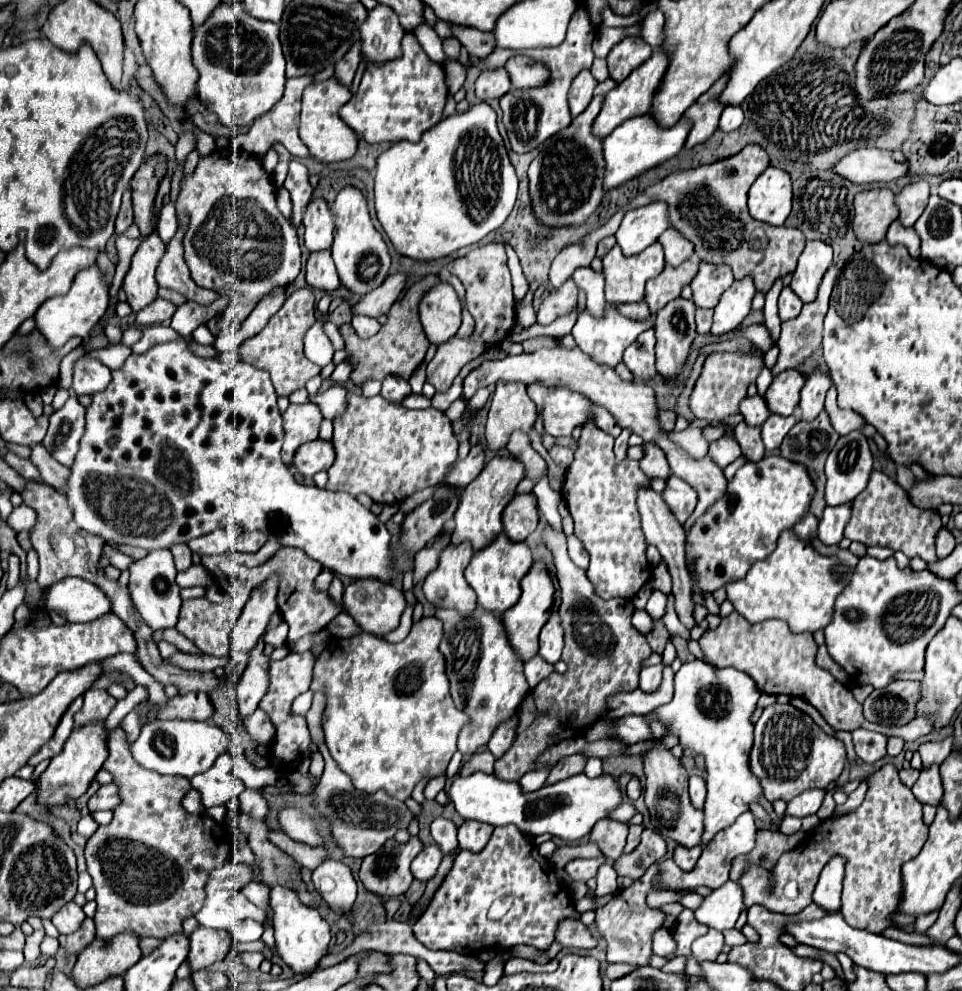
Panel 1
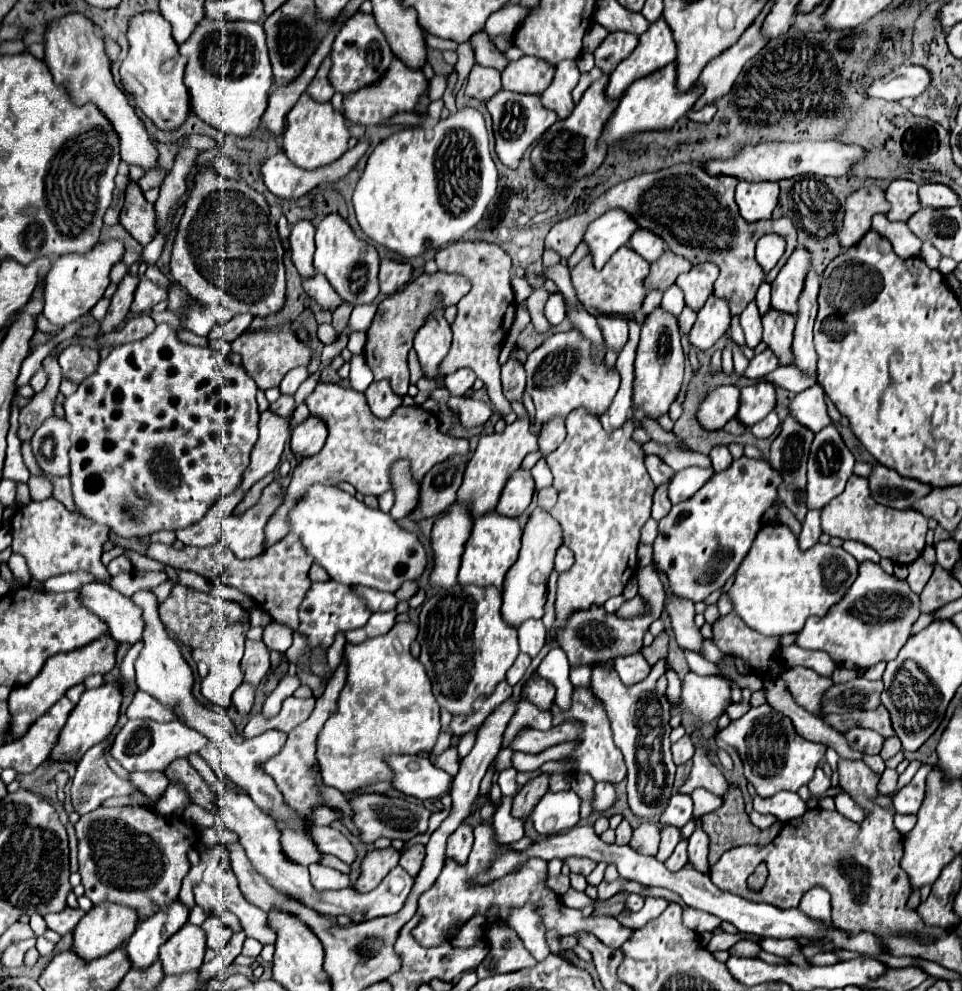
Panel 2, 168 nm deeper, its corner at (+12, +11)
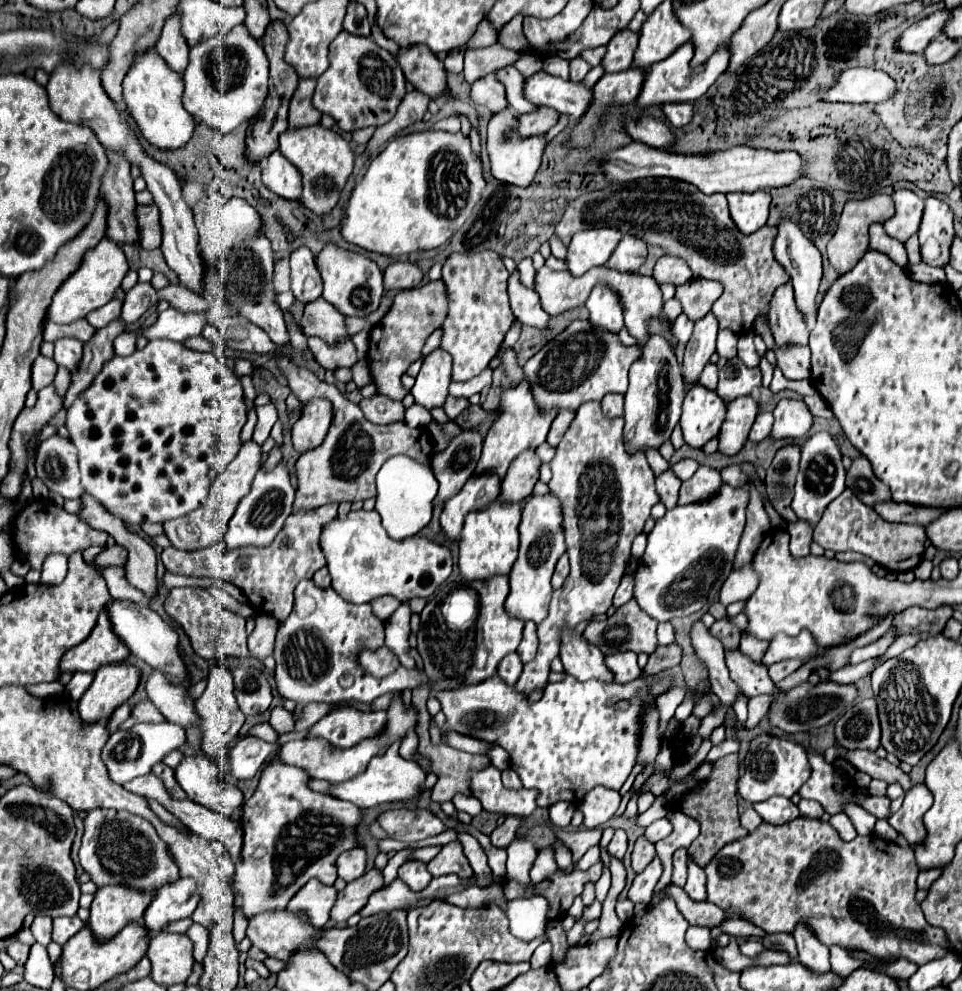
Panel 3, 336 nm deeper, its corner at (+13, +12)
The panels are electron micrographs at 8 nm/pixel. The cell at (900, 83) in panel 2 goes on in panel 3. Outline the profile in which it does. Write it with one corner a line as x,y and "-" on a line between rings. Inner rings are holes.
847,69
829,89
825,101
881,103
895,95
895,79
877,69

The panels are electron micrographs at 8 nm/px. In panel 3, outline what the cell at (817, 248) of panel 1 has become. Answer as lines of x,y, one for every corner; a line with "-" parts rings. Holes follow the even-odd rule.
789,281
773,293
767,317
769,317
769,327
773,331
777,345
787,345
787,343
805,345
807,343
809,327
805,325
803,315
795,307
793,289

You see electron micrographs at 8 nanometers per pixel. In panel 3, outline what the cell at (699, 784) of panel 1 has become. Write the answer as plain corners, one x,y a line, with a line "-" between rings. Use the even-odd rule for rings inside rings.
669,817
657,819
657,821
653,821
653,823
645,829
645,837
651,839
653,843
665,839
667,835
671,835
671,821
669,821

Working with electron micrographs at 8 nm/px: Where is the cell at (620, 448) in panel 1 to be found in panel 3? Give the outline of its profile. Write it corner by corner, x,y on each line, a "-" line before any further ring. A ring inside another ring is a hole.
609,393
605,399
601,399
601,409
605,417
623,417
623,395

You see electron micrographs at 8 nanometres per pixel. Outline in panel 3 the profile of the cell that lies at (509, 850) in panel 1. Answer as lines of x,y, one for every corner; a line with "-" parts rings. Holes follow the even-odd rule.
543,849
539,855
537,855
537,861
533,863
529,875
531,875
531,883
537,883
537,881
543,881
547,875
555,873
557,869
557,863
555,863
555,857
551,853
551,849

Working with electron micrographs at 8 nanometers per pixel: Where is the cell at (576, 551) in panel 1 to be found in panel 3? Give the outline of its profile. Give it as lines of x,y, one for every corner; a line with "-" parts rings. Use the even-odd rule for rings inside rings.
567,553
557,561
557,567
555,567
555,573
553,573
553,587
559,589
559,585
563,585
563,581
567,579
569,575
569,557

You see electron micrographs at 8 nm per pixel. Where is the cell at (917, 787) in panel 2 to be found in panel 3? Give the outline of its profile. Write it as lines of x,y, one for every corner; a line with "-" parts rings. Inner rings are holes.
915,783
907,793
901,809
889,817
889,823
895,831
903,833
907,841
913,845
921,843
925,837
925,827
923,827
923,813
933,805
931,791
927,789
925,783

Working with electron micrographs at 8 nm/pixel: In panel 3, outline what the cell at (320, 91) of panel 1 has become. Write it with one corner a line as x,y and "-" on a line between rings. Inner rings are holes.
321,123
309,125
307,129
287,129
279,135
279,151
303,175
301,203
307,209
315,211
317,215
331,211
339,199
339,193
341,193
347,177
353,171
353,157
355,157
351,145
341,137
341,133
323,129

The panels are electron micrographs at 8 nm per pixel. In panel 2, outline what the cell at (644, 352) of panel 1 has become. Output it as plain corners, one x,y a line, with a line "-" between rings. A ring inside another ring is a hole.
596,312
598,328
604,336
608,350
620,352
628,340
628,322
624,316
610,316
604,312

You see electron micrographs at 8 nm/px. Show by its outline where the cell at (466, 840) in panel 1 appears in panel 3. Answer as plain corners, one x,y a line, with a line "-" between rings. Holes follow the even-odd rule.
459,841
447,843
439,851
439,855
429,861
429,871
431,871
433,877
447,875
447,873
457,873
461,879
467,879
473,873
471,865
469,865
469,861
463,853
463,845

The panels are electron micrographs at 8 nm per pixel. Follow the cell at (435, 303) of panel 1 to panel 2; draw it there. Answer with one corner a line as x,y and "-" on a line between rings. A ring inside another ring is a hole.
440,310
440,314
432,314
432,318
428,318
420,334
416,334
414,342
414,350
418,354
424,378
432,380
442,376
438,372
438,366
446,358
450,342
452,342
450,324
444,320
444,310

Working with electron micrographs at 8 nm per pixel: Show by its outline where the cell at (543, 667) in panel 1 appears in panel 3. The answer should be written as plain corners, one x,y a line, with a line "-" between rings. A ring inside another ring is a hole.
509,653
507,657
503,657
503,661
499,663
497,667
497,675
507,683
507,685
515,685
519,675
521,675
521,669
523,669
523,663
519,659
517,653

